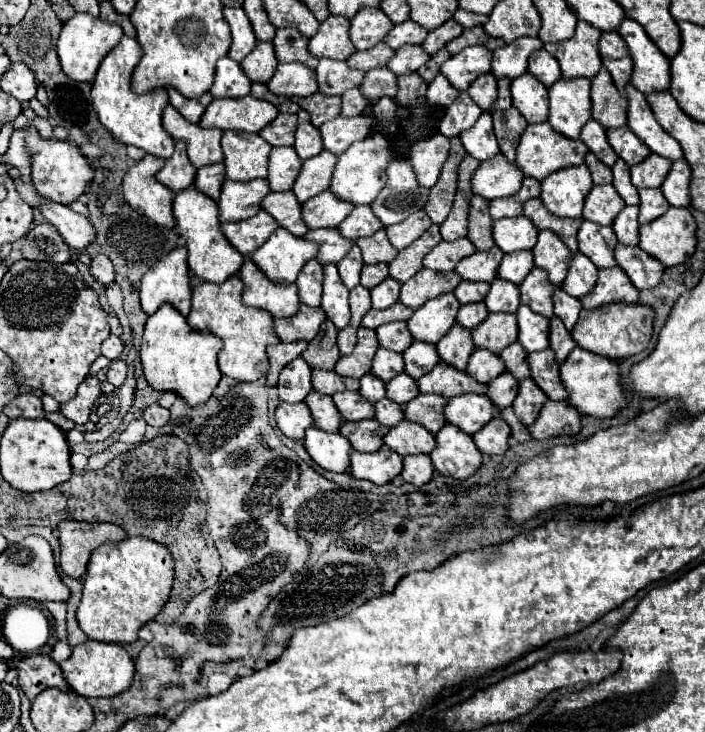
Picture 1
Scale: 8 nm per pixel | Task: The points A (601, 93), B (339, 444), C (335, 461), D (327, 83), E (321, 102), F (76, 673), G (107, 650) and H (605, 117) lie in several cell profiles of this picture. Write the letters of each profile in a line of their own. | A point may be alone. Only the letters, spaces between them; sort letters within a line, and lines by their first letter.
A H
B C
D
E
F G

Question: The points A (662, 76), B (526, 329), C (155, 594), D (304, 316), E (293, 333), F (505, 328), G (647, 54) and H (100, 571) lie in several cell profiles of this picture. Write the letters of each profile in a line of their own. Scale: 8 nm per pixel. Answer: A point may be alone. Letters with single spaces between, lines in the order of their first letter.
A G
B
C H
D E
F

